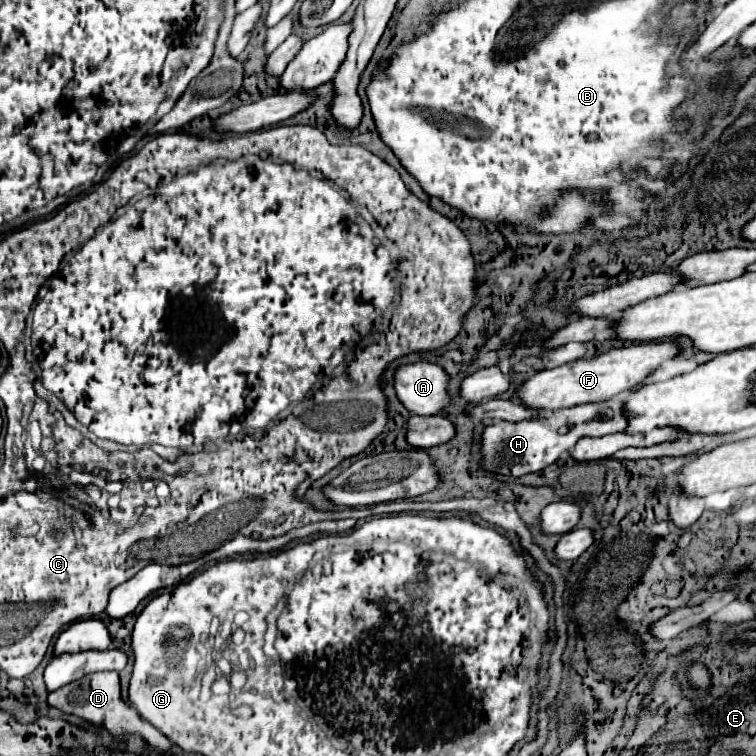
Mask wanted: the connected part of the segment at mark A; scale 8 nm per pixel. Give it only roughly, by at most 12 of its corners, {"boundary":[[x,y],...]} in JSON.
{"boundary":[[439,365],[395,369],[393,387],[411,415],[449,405]]}

